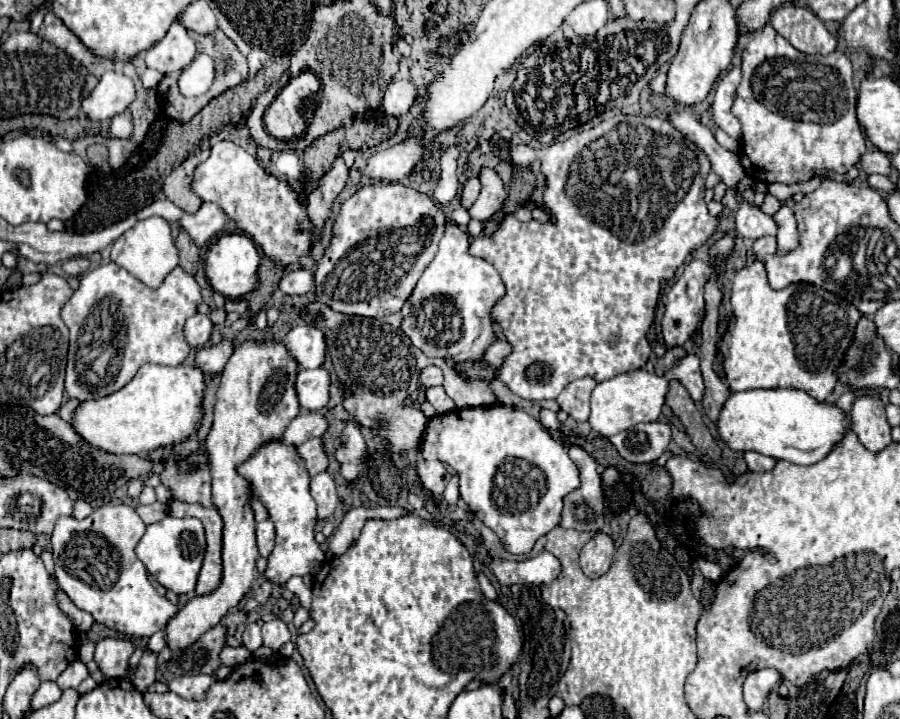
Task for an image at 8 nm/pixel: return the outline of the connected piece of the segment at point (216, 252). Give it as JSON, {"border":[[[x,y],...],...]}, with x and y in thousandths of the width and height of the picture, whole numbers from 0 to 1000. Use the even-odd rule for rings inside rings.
{"border":[[[247,325],[240,339],[233,342],[229,356],[229,387],[240,406],[247,406],[251,414],[269,414],[284,401],[284,376],[289,367],[289,353],[282,337],[271,325]]]}

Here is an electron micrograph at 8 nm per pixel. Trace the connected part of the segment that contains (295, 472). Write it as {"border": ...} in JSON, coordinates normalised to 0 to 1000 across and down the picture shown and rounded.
{"border":[[[311,612],[293,618],[284,631],[280,631],[264,656],[278,670],[280,687],[291,693],[293,704],[300,712],[306,733],[306,758],[298,776],[296,804],[304,812],[316,812],[324,801],[351,798],[358,790],[360,768],[356,757],[349,751],[351,732],[351,701],[344,690],[344,662],[338,651],[336,637],[331,634],[327,620],[318,620]]]}

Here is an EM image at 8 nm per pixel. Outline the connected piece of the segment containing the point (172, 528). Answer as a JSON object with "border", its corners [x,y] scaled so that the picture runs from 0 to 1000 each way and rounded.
{"border":[[[184,718],[173,729],[164,729],[160,745],[151,759],[151,771],[160,782],[169,804],[196,826],[216,823],[227,768],[229,768],[229,745],[227,745],[227,732],[220,720]]]}

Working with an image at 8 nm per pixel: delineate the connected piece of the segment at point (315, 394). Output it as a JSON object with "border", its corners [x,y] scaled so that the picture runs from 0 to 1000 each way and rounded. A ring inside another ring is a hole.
{"border":[[[333,512],[333,517],[329,520],[329,531],[327,531],[333,565],[344,573],[360,567],[364,562],[364,537],[367,537],[364,515]]]}

